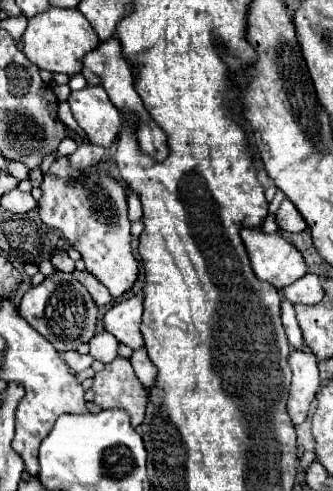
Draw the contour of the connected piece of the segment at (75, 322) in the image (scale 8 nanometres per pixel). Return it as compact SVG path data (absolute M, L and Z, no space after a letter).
M54 272L52 276L44 278L42 284L32 286L24 294L18 310L20 310L20 316L48 342L52 342L58 352L78 350L80 344L90 342L90 338L96 334L98 306L92 302L92 296L88 294L88 290L80 282L76 282L72 274Z

